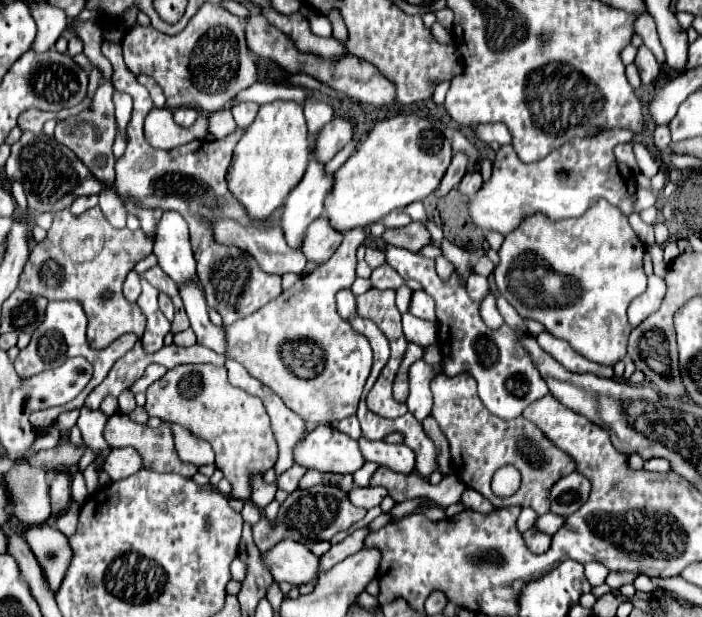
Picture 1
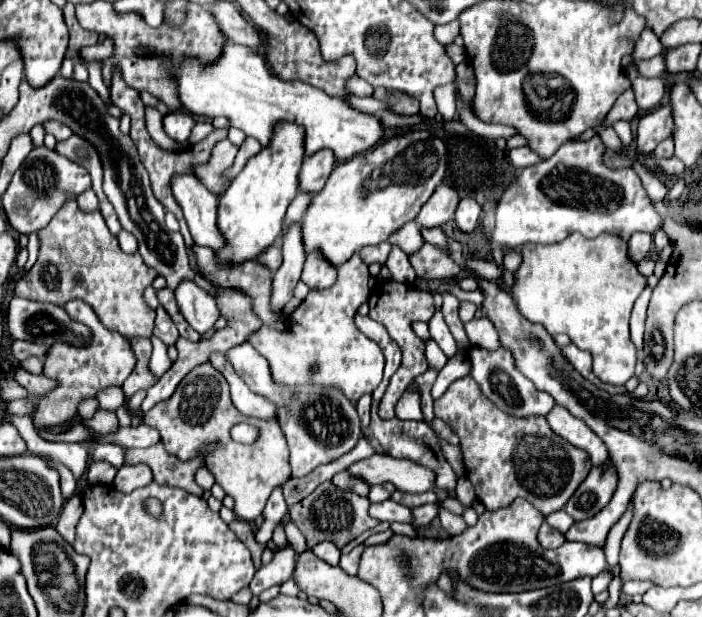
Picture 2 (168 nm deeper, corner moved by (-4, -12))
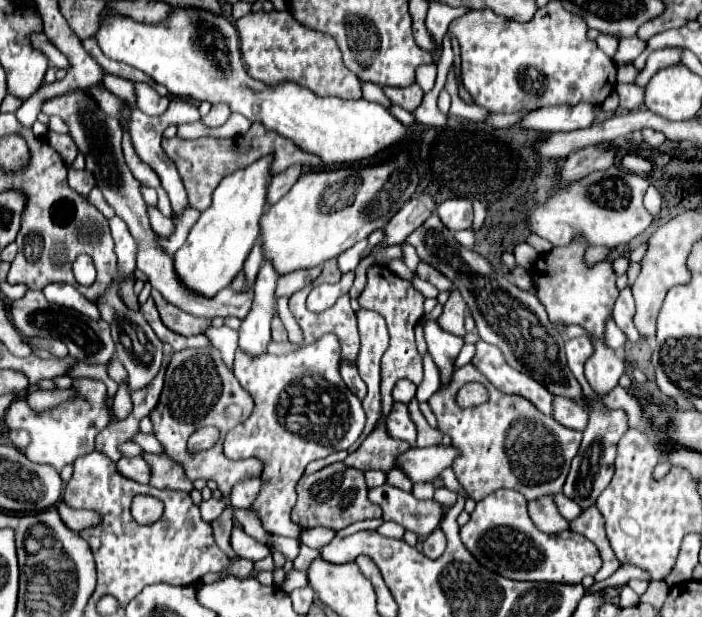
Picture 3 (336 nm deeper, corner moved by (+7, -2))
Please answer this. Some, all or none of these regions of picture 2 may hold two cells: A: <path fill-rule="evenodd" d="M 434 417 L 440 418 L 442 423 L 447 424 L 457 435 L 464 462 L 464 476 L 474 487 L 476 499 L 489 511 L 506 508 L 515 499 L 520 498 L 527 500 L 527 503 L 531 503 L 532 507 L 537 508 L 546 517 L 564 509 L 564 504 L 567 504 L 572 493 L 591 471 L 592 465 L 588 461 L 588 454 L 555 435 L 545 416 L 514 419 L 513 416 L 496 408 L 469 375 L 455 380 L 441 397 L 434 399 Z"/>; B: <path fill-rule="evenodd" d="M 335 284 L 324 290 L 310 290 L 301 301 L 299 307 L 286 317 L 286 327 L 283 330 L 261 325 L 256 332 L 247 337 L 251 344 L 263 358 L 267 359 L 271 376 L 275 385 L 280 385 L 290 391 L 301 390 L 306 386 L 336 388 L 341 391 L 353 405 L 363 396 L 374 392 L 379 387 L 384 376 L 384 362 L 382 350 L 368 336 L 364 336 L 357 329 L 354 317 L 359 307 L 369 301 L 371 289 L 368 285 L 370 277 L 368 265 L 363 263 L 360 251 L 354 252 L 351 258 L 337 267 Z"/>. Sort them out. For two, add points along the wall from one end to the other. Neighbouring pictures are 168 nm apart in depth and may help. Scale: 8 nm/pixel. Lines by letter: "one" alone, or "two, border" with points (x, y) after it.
A: one
B: one

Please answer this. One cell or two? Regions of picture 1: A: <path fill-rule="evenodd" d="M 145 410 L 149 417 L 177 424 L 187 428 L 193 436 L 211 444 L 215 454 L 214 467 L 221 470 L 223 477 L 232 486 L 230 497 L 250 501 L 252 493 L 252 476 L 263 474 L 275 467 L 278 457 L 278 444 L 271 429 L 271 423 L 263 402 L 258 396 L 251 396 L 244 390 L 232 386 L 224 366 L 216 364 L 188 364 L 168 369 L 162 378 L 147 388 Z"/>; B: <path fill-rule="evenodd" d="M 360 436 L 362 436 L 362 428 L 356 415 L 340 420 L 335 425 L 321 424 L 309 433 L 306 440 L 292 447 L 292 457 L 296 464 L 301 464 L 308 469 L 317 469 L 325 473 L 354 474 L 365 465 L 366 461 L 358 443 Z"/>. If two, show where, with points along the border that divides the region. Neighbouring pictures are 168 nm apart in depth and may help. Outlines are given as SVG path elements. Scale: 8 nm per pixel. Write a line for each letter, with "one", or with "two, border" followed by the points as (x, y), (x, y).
A: one
B: two, border (333, 426), (345, 433), (357, 440)

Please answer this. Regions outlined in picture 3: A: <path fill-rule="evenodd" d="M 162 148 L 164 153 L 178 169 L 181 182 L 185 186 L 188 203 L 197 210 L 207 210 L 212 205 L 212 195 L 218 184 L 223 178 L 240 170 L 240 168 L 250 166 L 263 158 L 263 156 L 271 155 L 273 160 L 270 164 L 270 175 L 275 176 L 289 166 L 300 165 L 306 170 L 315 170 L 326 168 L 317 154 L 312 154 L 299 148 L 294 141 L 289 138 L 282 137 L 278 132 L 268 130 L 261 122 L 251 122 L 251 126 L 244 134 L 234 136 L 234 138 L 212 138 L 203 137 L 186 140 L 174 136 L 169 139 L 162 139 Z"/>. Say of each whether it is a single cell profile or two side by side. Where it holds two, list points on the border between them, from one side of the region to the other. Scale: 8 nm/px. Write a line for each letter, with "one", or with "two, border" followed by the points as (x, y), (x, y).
A: one

